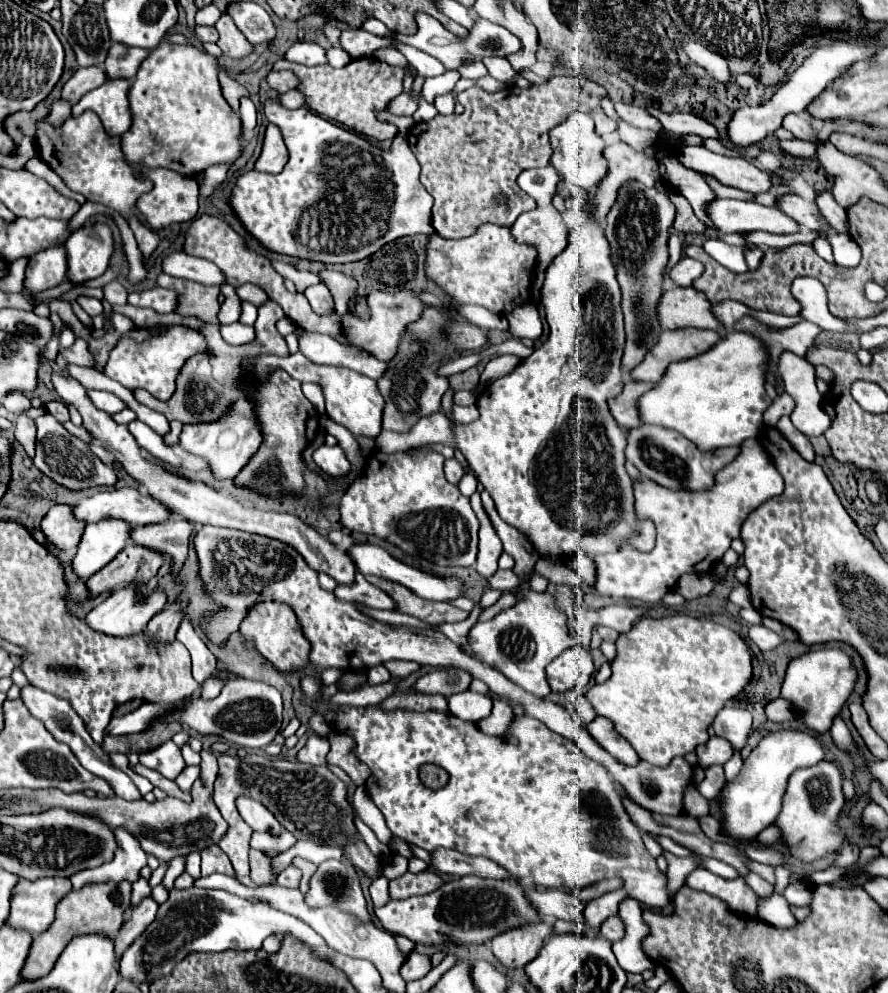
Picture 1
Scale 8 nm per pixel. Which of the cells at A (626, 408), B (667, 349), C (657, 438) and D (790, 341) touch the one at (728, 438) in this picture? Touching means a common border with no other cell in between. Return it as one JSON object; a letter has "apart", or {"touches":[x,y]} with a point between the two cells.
{"A":{"touches":[637,404]},"B":{"touches":[687,358]},"C":{"touches":[689,438]},"D":{"touches":[759,339]}}

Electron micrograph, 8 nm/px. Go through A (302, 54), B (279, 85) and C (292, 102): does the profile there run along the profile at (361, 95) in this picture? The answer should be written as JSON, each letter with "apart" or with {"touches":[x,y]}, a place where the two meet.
{"A":{"touches":[302,63]},"B":{"touches":[293,73]},"C":{"touches":[304,94]}}

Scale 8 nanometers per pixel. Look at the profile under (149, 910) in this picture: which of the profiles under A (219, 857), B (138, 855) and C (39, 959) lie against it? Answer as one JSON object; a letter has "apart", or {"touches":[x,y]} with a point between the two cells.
{"A":"apart","B":"apart","C":{"touches":[123,922]}}

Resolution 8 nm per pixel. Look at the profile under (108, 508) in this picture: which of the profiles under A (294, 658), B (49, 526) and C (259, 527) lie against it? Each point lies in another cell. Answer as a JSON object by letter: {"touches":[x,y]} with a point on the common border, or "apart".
{"A":"apart","B":{"touches":[76,516]},"C":{"touches":[158,500]}}

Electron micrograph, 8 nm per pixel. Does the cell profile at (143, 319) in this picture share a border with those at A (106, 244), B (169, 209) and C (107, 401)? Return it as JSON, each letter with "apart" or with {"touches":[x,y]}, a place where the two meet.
{"A":"apart","B":"apart","C":"apart"}

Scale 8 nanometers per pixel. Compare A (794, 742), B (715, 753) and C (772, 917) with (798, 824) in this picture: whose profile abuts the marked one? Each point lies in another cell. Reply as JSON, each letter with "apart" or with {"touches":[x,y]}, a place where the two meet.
{"A":{"touches":[787,784]},"B":"apart","C":"apart"}

